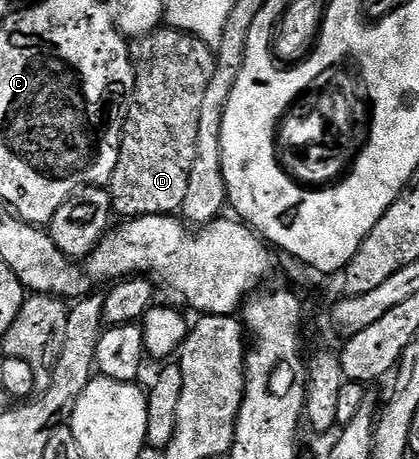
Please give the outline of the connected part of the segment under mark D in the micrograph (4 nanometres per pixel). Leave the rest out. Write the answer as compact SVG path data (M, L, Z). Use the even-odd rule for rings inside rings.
M156 29L130 44L131 61L135 65L135 92L127 106L123 122L123 144L119 150L117 169L109 184L111 209L124 220L143 215L175 215L182 212L185 193L189 189L189 173L197 157L197 121L201 117L201 100L205 88L213 81L215 52L188 31Z

